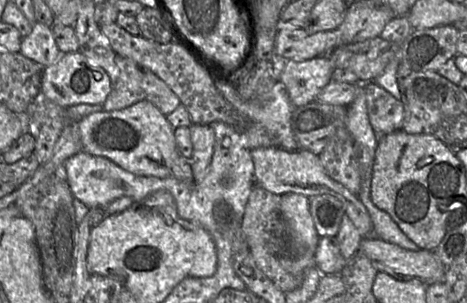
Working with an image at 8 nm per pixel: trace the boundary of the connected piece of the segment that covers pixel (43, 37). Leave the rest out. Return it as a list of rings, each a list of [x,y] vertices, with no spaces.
[[[40,22],[34,23],[30,34],[22,39],[20,52],[42,67],[55,63],[61,54],[51,27]]]

